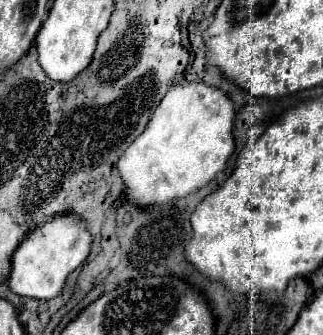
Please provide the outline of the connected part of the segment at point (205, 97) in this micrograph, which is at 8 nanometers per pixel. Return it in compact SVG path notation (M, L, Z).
M200 81L174 85L168 91L168 95L162 97L160 105L152 113L142 135L122 153L118 161L118 169L126 187L124 195L132 203L146 207L146 205L158 205L172 199L180 199L186 197L188 193L198 191L208 181L212 181L216 173L220 173L226 167L230 155L234 153L232 131L234 131L234 105L224 91Z

